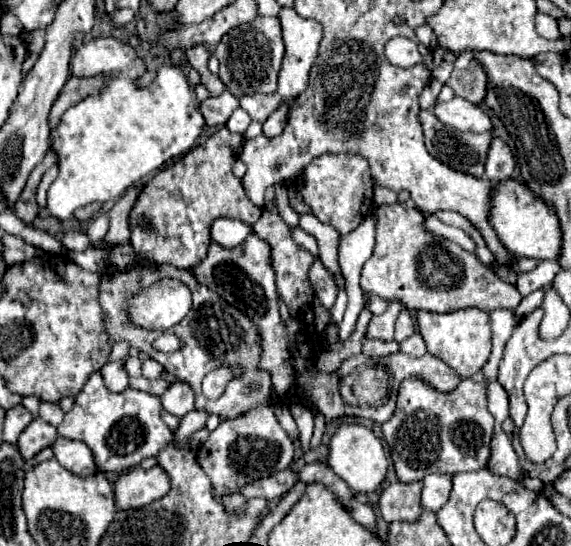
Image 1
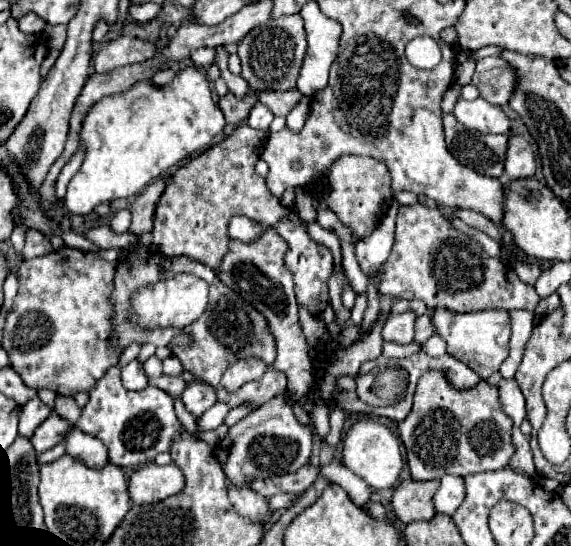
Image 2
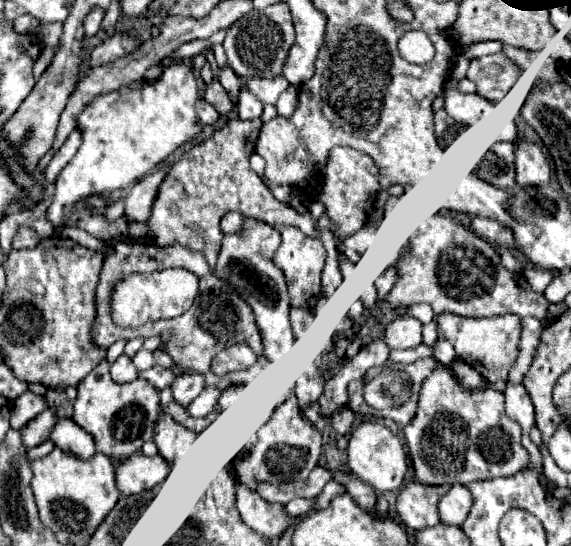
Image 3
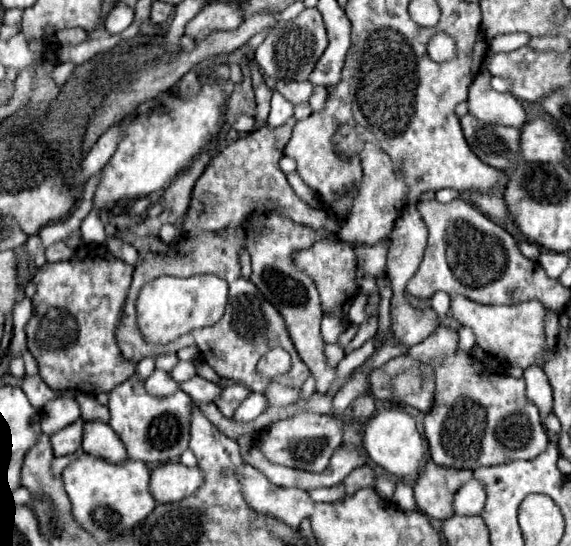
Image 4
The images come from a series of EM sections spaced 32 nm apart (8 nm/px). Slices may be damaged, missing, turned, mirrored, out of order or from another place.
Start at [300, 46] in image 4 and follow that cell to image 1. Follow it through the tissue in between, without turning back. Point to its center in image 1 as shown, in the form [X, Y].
[251, 56]

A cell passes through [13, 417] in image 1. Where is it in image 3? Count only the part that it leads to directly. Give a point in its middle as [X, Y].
[27, 407]

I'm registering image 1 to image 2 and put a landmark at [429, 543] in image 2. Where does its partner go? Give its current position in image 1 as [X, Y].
[414, 543]

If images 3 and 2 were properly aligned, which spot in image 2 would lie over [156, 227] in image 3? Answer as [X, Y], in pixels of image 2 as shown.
[163, 232]

